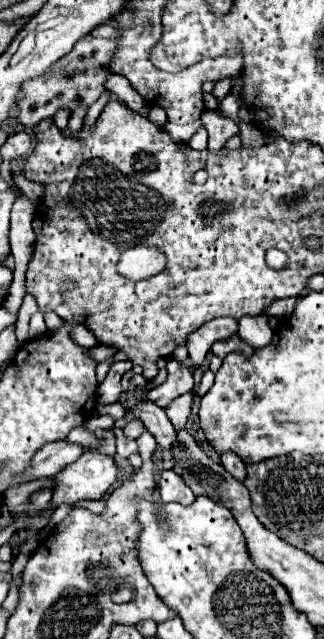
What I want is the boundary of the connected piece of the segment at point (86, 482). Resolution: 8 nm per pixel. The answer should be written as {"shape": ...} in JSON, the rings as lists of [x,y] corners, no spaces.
{"shape":[[[86,450],[76,462],[56,474],[54,496],[50,506],[78,504],[82,500],[100,500],[116,482],[116,464],[112,456],[98,450]]]}

